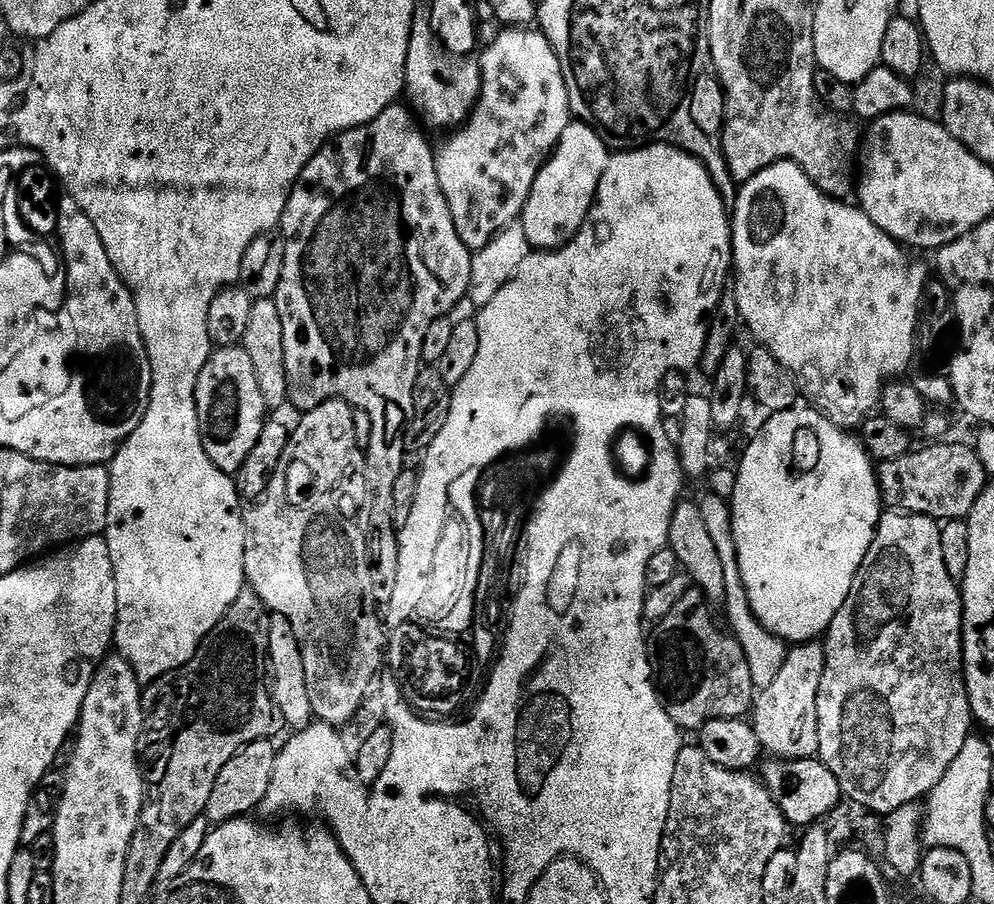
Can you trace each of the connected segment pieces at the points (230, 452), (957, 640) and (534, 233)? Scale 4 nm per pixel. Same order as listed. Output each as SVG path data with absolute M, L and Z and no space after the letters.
M222 346L222 354L218 354L218 358L211 356L198 378L196 394L232 394L232 390L240 390L240 400L244 400L244 406L238 406L236 412L234 432L206 433L207 439L213 445L217 444L217 448L214 448L215 455L232 470L239 470L246 462L250 450L254 450L254 445L258 442L258 434L262 434L262 426L270 412L269 406L262 406L264 392L258 392L258 385L262 380L254 380L254 369L257 367L257 364L250 364L250 355L244 347Z
M885 511L876 528L874 542L854 578L852 589L842 610L838 610L838 614L832 620L828 634L831 635L828 640L826 639L828 654L828 665L824 671L826 704L827 707L829 704L836 711L836 716L840 719L840 744L844 747L844 760L848 763L849 770L860 779L865 793L877 791L877 788L884 784L888 787L888 792L896 792L896 796L900 796L900 800L904 800L904 796L916 797L916 776L920 776L920 780L924 780L924 784L920 784L920 788L933 788L942 778L942 774L946 774L950 762L954 762L954 758L958 758L962 746L968 741L969 735L973 731L974 717L972 701L968 699L968 685L963 679L956 680L956 672L952 669L951 664L951 648L959 649L964 642L962 588L944 556L940 530L941 525L936 524L936 520L932 516L904 515L900 512Z
M569 123L552 157L544 164L522 213L522 227L528 236L528 243L533 249L542 250L551 246L560 246L569 238L576 235L592 214L592 205L596 203L596 197L600 190L600 183L608 169L610 151L608 144L600 137L599 127L591 128L588 124Z

